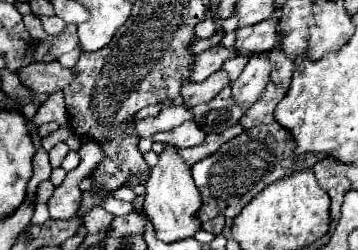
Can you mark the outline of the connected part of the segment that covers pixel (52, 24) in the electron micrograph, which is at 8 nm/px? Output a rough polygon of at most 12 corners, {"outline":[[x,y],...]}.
{"outline":[[39,16],[49,36],[59,36],[67,26],[59,16]]}

